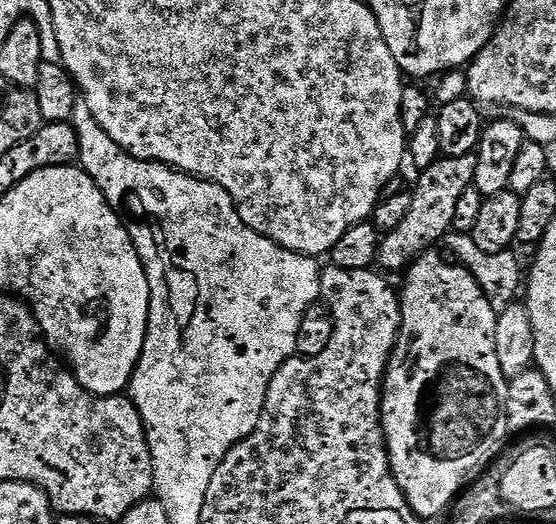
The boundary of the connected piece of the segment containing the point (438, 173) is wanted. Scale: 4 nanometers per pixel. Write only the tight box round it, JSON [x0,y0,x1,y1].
[377,154,477,272]

